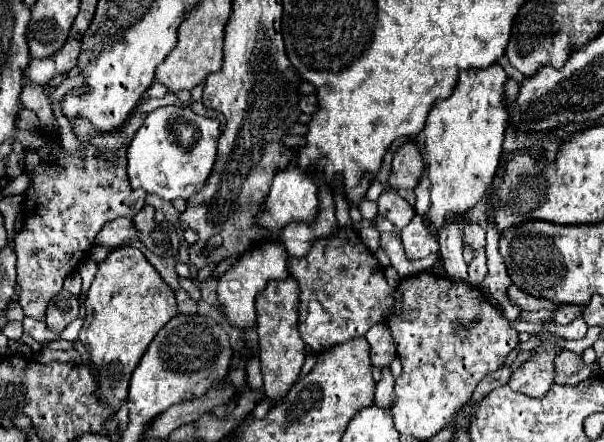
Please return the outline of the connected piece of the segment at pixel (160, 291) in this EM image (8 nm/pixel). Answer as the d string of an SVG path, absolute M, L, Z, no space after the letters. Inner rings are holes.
M118 247L98 265L96 279L92 281L90 291L88 291L88 299L86 299L86 319L84 319L84 327L80 331L80 341L86 345L92 367L98 371L96 397L100 403L118 411L120 405L128 401L128 383L130 383L132 371L140 363L148 343L176 315L176 311L178 309L176 309L174 291L162 281L162 277L146 261L146 257L140 253L140 249Z

